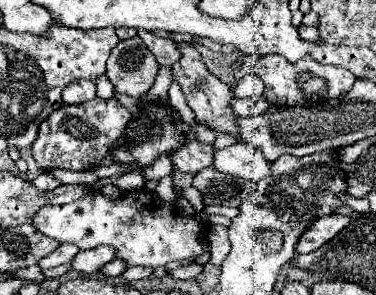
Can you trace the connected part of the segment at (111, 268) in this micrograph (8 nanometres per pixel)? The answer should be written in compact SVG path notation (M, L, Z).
M113 259L113 261L105 263L99 271L101 271L103 275L107 275L107 277L117 277L117 275L121 275L121 273L125 271L125 265L123 265L121 259Z

